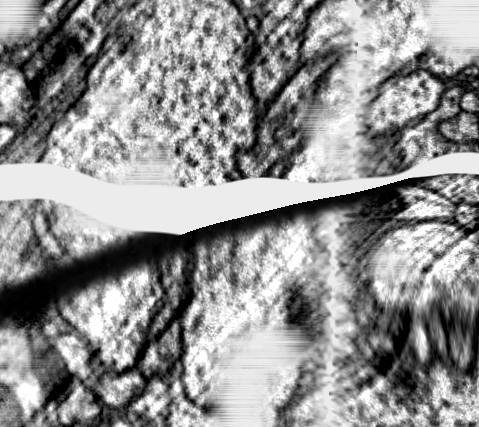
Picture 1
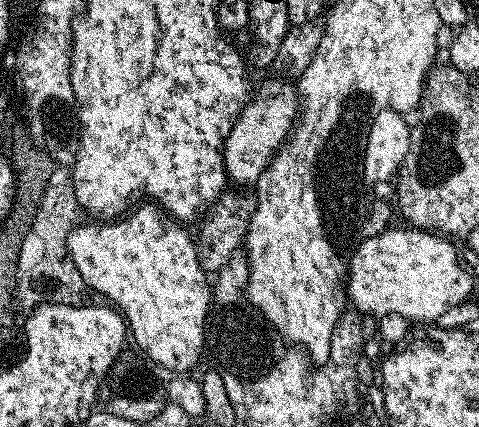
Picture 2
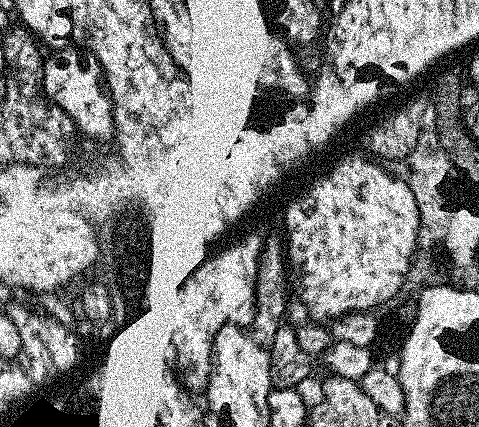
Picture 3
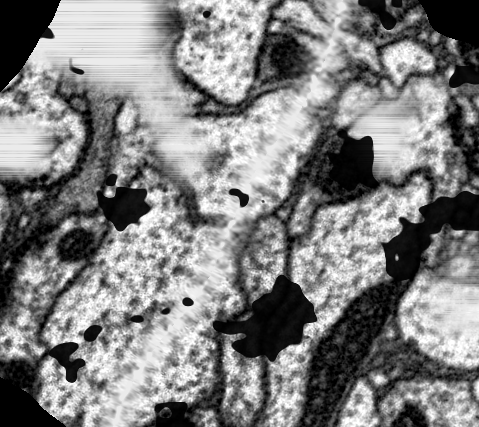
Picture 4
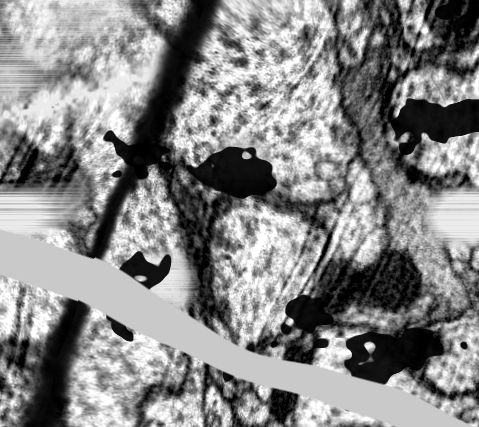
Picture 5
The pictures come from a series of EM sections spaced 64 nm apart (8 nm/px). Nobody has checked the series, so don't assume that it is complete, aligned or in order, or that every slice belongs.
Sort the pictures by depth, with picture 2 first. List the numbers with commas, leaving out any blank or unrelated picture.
2, 4, 3, 5, 1

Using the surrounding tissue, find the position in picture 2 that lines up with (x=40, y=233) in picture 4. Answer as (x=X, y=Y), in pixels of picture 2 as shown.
(x=22, y=106)

